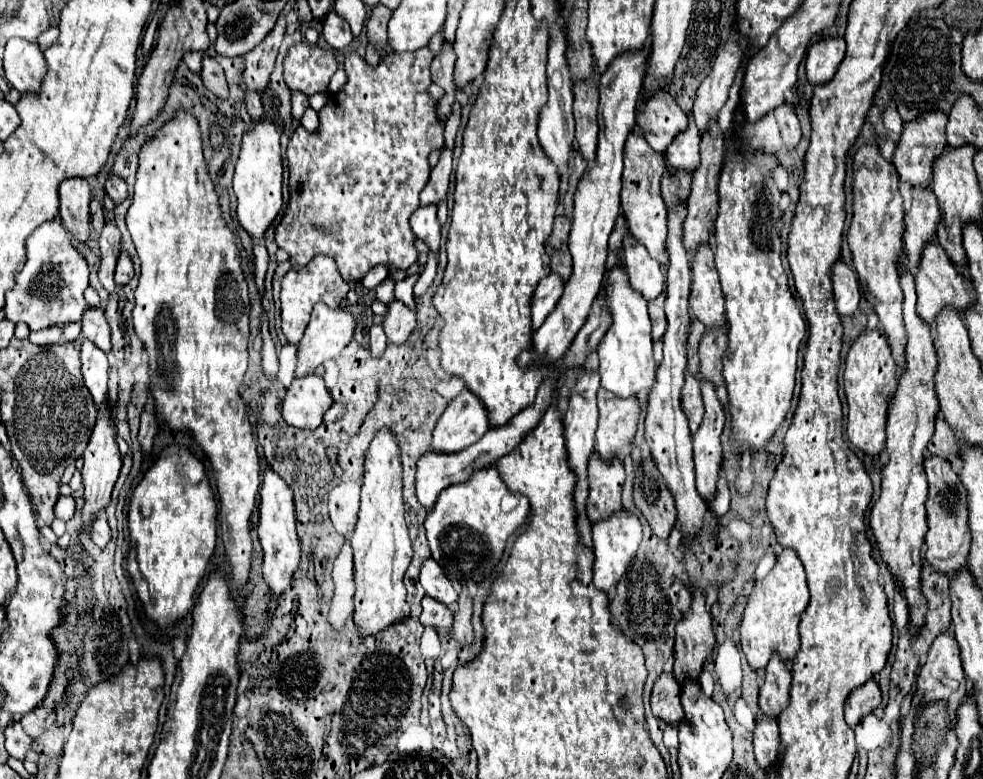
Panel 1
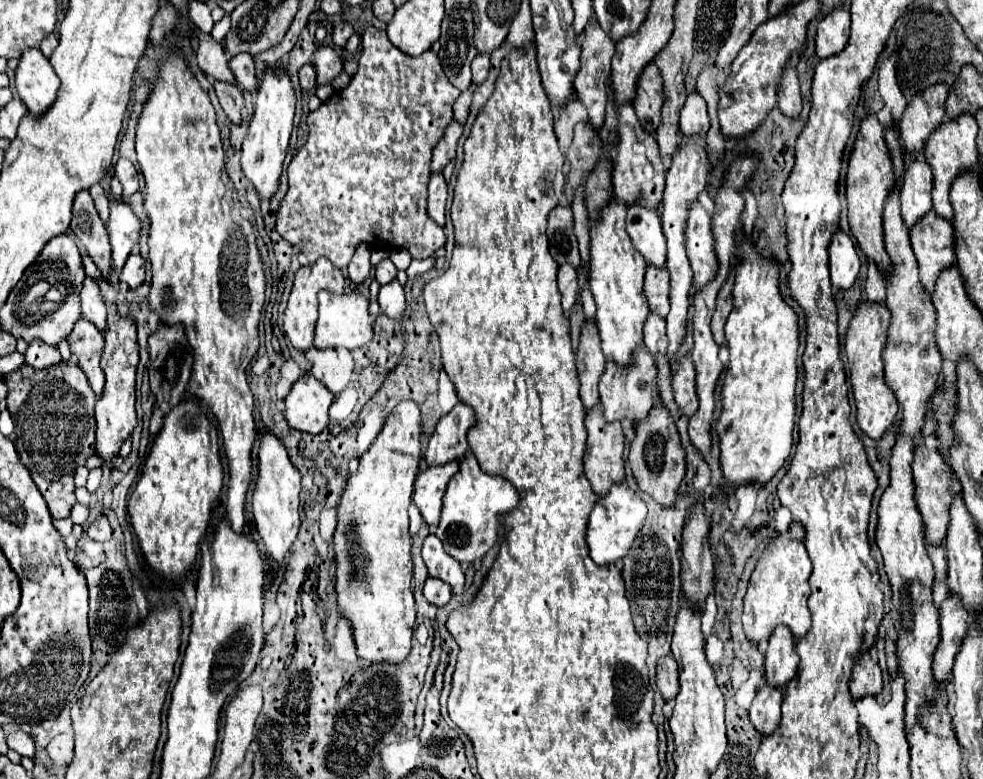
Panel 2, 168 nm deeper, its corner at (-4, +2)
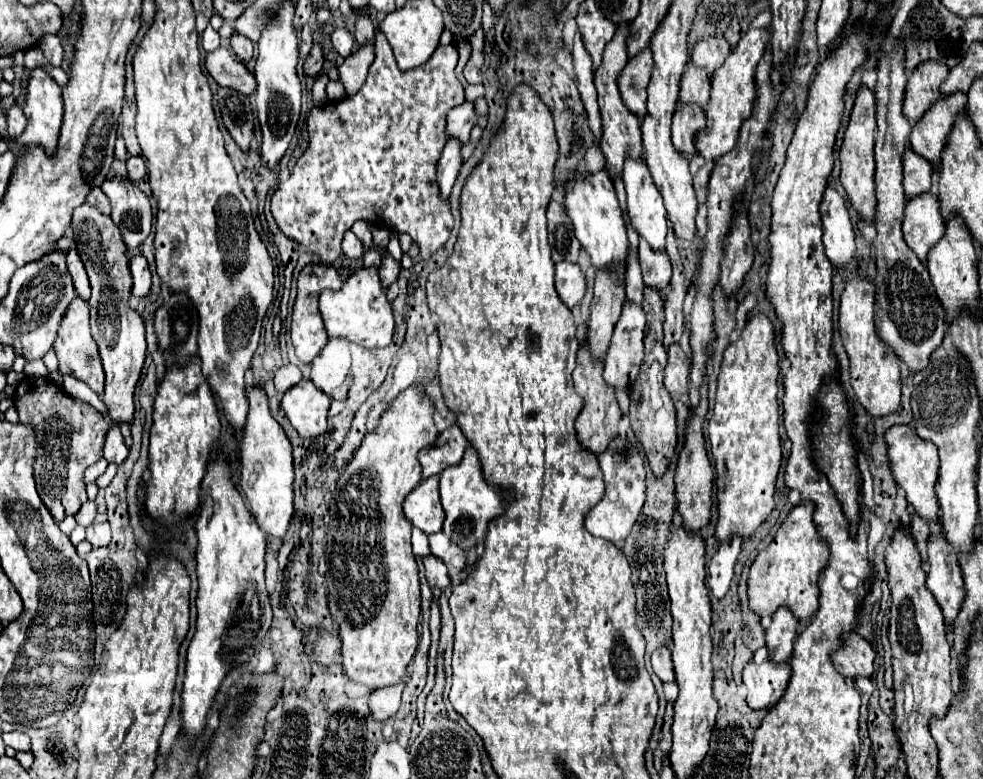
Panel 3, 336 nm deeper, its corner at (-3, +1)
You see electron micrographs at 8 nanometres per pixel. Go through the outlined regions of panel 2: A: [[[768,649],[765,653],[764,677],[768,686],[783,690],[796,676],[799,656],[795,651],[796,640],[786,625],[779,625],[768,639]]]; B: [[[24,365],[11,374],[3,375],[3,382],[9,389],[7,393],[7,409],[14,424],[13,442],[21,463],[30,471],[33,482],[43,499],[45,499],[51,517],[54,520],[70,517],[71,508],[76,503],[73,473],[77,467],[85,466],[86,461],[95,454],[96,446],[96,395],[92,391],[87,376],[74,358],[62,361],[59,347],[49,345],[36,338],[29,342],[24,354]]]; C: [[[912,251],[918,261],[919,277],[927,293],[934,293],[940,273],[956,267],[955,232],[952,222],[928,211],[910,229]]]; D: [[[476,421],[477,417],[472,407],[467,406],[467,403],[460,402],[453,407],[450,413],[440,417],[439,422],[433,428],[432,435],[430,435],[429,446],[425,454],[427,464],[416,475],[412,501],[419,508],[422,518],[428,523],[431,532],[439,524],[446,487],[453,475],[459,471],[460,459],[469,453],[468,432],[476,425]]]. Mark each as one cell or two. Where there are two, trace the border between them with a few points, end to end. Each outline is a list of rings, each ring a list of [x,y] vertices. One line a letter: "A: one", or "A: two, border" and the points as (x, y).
A: one
B: two, border (61, 361), (40, 368), (24, 364)
C: one
D: two, border (459, 460), (455, 458), (443, 464), (430, 464), (426, 466)

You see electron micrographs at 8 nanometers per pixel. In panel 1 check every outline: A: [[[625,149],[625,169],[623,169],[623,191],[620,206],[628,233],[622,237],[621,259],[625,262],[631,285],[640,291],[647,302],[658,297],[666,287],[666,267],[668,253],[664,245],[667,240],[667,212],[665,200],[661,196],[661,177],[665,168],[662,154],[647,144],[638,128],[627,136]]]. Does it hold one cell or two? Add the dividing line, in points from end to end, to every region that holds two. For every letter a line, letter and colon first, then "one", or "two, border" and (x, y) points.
A: two, border (628, 232), (631, 232), (642, 242), (648, 252), (665, 270)

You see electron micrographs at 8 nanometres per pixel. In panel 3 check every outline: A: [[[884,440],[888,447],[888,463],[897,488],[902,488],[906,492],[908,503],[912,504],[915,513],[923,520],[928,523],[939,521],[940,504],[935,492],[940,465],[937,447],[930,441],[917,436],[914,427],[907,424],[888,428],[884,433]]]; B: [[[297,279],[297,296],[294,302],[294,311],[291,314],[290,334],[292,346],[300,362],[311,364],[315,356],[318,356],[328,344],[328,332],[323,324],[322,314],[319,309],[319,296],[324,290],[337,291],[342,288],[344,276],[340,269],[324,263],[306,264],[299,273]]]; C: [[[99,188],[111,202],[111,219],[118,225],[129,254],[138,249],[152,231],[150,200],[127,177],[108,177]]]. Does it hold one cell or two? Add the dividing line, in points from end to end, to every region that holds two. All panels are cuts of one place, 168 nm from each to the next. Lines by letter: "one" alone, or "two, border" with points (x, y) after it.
A: one
B: one
C: one

